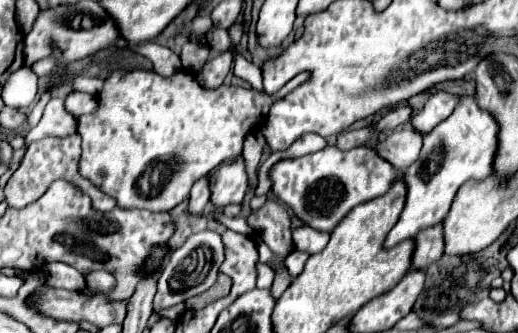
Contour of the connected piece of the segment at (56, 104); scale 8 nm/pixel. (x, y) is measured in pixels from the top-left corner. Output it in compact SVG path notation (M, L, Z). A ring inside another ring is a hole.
M52 98L36 128L26 134L26 144L46 136L70 136L76 132L76 118L64 108L64 100Z

